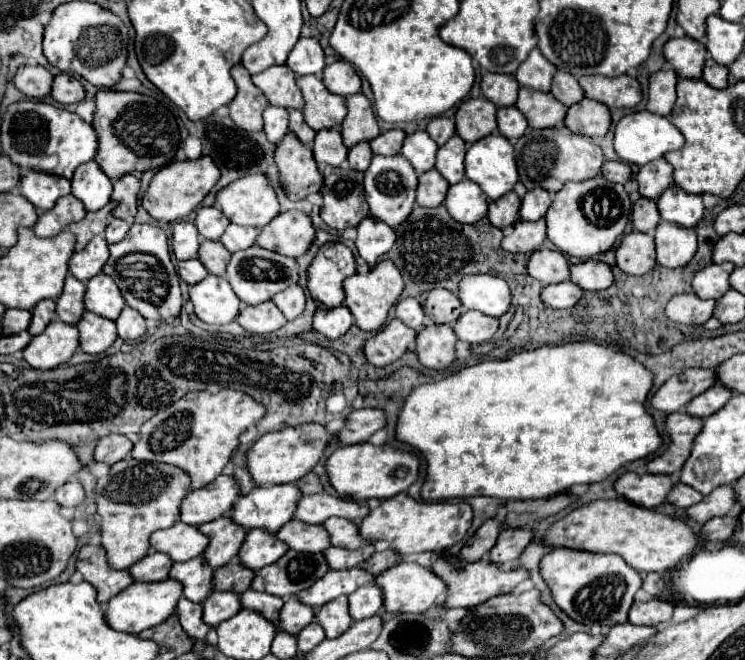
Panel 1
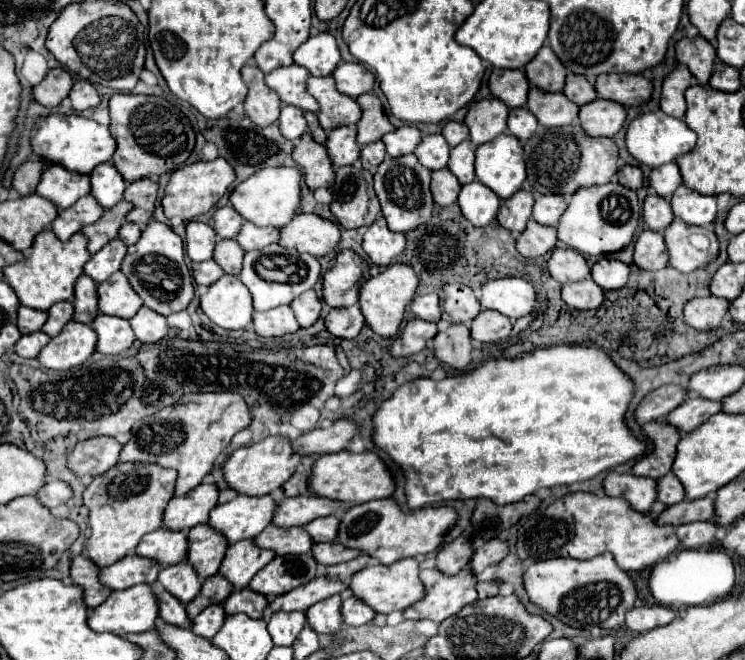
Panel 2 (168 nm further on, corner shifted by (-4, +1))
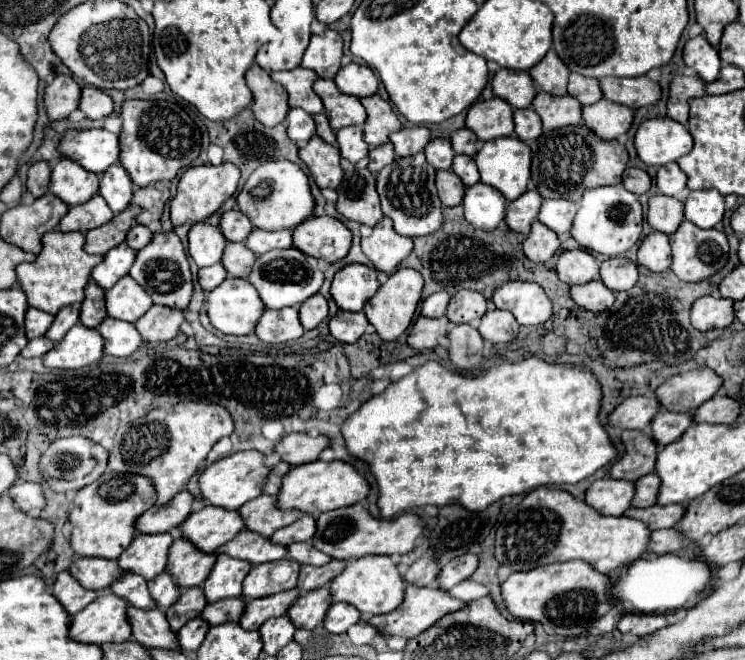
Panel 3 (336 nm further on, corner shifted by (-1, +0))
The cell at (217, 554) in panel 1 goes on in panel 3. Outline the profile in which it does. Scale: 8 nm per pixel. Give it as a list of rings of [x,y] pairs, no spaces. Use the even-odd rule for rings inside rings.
[[[175,539],[169,547],[169,559],[165,571],[177,581],[179,589],[199,587],[211,573],[215,565],[215,555],[207,555],[203,551],[195,551],[191,543],[185,539]]]

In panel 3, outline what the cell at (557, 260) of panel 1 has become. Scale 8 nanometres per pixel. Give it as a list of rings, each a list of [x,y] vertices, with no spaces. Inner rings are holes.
[[[585,249],[563,251],[557,261],[557,273],[567,285],[583,285],[599,275],[599,263]]]

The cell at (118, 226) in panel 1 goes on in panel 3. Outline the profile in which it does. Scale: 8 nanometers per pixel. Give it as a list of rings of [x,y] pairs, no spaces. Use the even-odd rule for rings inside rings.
[[[133,225],[133,227],[129,229],[129,233],[127,233],[125,243],[127,243],[131,249],[139,251],[139,249],[143,249],[151,239],[153,239],[153,233],[151,233],[149,227],[145,227],[145,225]]]

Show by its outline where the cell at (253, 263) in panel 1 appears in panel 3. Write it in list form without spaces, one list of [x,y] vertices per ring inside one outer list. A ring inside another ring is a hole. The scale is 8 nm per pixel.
[[[291,247],[291,249],[275,249],[259,255],[247,279],[259,291],[259,297],[265,303],[265,307],[281,309],[289,305],[301,305],[305,299],[313,297],[323,285],[323,271],[319,269],[319,261],[315,257],[305,255],[299,249]]]

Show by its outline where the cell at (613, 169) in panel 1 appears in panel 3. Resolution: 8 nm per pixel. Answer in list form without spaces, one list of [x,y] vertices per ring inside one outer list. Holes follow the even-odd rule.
[[[627,169],[623,175],[623,185],[627,191],[641,195],[651,189],[651,177],[641,169]]]

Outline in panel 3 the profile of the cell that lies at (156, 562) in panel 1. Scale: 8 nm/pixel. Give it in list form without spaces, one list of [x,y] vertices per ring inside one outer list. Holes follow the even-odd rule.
[[[79,557],[75,563],[71,563],[69,573],[79,581],[79,585],[91,591],[109,587],[115,579],[123,575],[117,561],[99,557]]]

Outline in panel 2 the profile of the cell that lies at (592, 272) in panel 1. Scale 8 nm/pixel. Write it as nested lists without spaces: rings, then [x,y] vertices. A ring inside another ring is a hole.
[[[600,258],[598,262],[592,264],[592,270],[590,270],[592,280],[604,290],[622,288],[628,280],[628,274],[630,274],[630,268],[612,258]]]

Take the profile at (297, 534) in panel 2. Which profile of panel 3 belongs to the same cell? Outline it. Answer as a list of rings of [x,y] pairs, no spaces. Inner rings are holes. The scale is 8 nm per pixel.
[[[243,529],[239,535],[235,535],[235,539],[227,541],[223,547],[219,547],[219,551],[215,551],[215,555],[221,553],[259,565],[259,563],[271,563],[287,557],[287,547],[273,545],[267,537]]]

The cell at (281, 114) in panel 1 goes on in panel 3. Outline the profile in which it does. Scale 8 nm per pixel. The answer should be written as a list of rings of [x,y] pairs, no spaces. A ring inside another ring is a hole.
[[[291,109],[287,115],[287,135],[291,141],[309,141],[315,135],[315,121],[303,109]]]

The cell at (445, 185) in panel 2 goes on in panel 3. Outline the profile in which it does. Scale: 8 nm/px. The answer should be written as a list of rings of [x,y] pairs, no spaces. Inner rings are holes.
[[[437,171],[437,191],[445,207],[455,207],[463,201],[465,185],[453,171]]]

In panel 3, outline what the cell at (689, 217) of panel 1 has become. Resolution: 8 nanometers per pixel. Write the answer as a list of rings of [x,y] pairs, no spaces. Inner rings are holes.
[[[691,191],[685,201],[685,219],[701,229],[711,229],[725,215],[725,197],[719,191]]]

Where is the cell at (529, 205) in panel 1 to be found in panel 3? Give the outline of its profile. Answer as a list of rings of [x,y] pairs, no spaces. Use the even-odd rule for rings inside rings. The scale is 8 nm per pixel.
[[[545,199],[539,211],[539,221],[553,229],[557,235],[565,235],[571,229],[573,217],[577,213],[577,203],[567,199]]]

